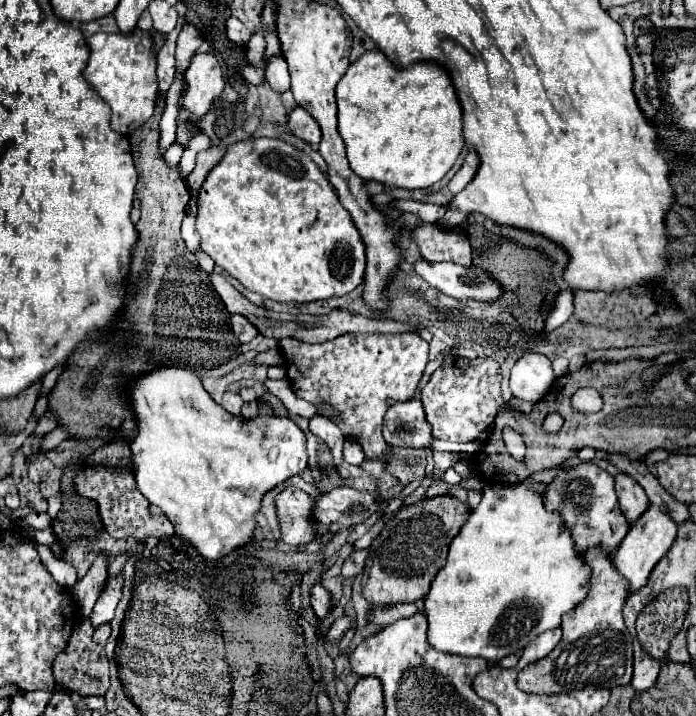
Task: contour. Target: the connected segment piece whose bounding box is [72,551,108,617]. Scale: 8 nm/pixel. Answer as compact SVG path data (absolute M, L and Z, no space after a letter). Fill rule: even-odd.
M100 551L94 565L90 567L90 571L76 581L76 585L72 587L72 597L78 601L80 611L84 617L90 615L96 599L100 597L98 593L104 589L108 577L108 567L106 567L106 553Z

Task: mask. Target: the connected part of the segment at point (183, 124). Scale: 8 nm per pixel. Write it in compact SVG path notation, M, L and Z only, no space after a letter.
M182 103L178 105L180 113L178 113L178 131L176 131L176 141L186 149L188 147L188 141L194 137L194 133L198 133L198 125L196 125L196 119L192 117L192 113L188 113L188 109L182 107Z

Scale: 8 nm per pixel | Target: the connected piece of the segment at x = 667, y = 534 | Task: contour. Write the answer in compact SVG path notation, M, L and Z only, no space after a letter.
M650 507L628 531L624 541L614 553L616 569L630 581L630 591L638 591L646 581L654 565L664 557L664 553L672 547L677 533L677 524L669 514L660 507Z

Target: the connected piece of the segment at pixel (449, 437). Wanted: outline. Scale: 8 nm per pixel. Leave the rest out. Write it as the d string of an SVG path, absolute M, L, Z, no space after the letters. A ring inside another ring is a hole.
M446 357L442 365L446 367L436 369L422 389L422 405L436 439L454 443L474 441L488 425L492 425L500 409L512 409L512 405L502 399L502 373L494 359Z

